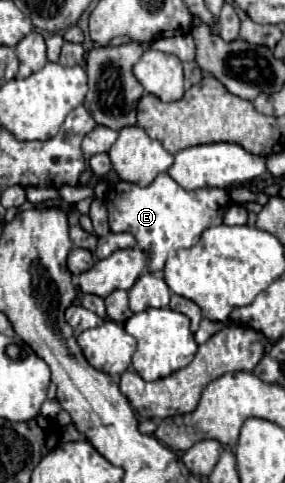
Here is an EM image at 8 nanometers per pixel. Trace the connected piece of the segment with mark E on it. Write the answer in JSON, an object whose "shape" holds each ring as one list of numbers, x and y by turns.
{"shape":[[159,174,145,188,131,182,119,182,113,186,105,202,111,232,133,234,137,246,151,254,151,266,149,266,151,270,161,270,167,256,197,244,201,232,211,228,213,222,215,226,219,226,223,222,223,214,229,204,231,200,225,190,215,188,185,190,169,174]]}

